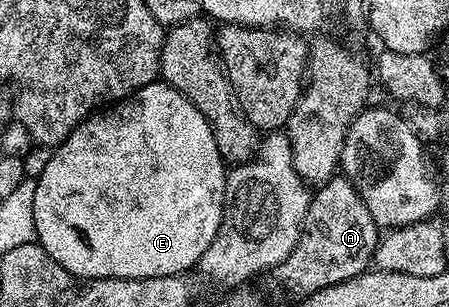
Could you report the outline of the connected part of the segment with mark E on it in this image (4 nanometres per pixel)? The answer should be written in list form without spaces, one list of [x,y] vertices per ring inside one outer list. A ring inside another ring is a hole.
[[[156,79],[152,83],[148,83],[144,87],[140,87],[135,93],[131,93],[129,97],[111,104],[109,107],[103,108],[101,111],[95,111],[90,114],[86,120],[81,121],[73,131],[71,131],[66,140],[53,150],[54,153],[46,161],[46,166],[42,169],[42,177],[40,176],[40,244],[44,252],[52,255],[52,259],[56,259],[56,263],[60,267],[64,267],[70,272],[71,278],[86,277],[85,279],[97,279],[100,277],[127,277],[128,279],[140,279],[141,277],[163,277],[164,275],[189,274],[189,269],[193,270],[197,266],[198,261],[204,255],[204,251],[208,251],[208,243],[212,243],[212,239],[216,239],[216,231],[220,231],[220,219],[224,211],[224,199],[226,198],[226,175],[228,172],[227,162],[222,160],[220,155],[220,147],[216,147],[216,135],[212,135],[212,127],[208,123],[208,119],[204,119],[204,115],[200,115],[200,111],[196,111],[196,107],[184,95],[180,95],[180,91],[176,91],[172,86],[166,84],[161,79]]]

